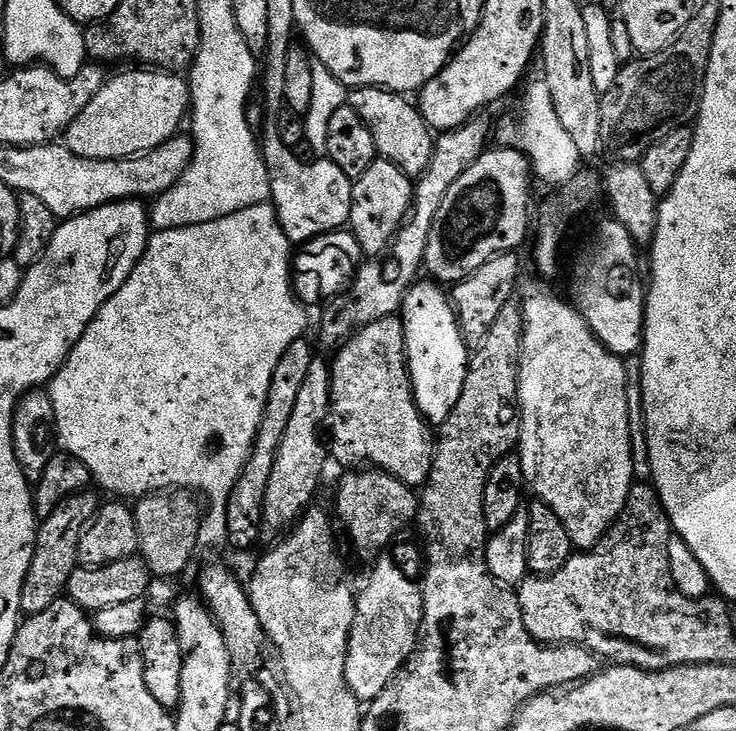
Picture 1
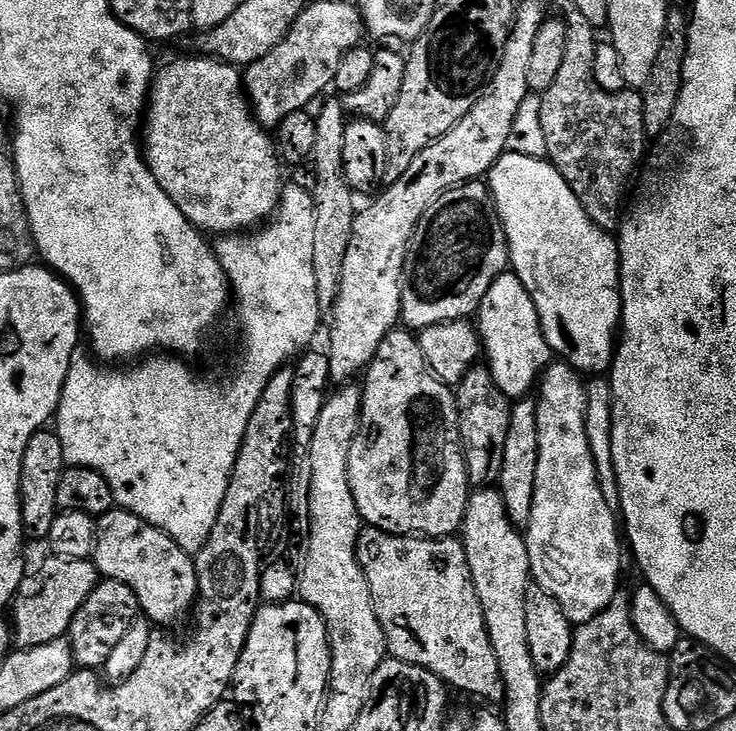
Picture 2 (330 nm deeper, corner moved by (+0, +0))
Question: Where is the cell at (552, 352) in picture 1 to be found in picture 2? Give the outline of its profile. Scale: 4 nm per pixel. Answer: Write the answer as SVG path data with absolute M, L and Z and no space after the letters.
M552 362L543 371L538 381L540 396L536 400L538 410L538 474L534 474L534 511L530 514L530 522L526 525L526 539L529 550L530 566L532 567L531 579L538 585L541 593L547 594L563 607L573 625L579 626L590 622L599 612L606 611L617 599L616 587L620 584L620 544L622 548L622 528L618 523L617 513L606 504L603 497L602 486L599 482L599 472L595 466L594 454L591 453L590 439L586 432L587 390L581 373L577 372L570 364Z

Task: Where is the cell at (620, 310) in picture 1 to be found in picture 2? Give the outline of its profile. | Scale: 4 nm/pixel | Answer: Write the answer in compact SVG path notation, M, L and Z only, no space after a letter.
M505 152L488 173L486 183L506 230L511 271L525 284L537 307L545 342L577 372L607 373L620 328L617 237L588 217L566 178L539 155Z

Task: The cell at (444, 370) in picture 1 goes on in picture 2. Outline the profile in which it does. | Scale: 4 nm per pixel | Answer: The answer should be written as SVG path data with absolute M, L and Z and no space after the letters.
M505 272L494 281L480 303L478 331L486 345L488 371L505 397L511 400L527 397L551 363L552 351L545 342L537 307L525 284L513 272Z

